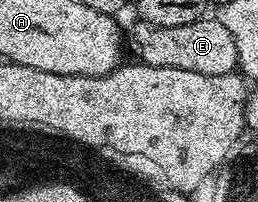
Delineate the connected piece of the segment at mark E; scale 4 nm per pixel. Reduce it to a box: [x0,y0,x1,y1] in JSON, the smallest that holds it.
[128,18,238,74]

